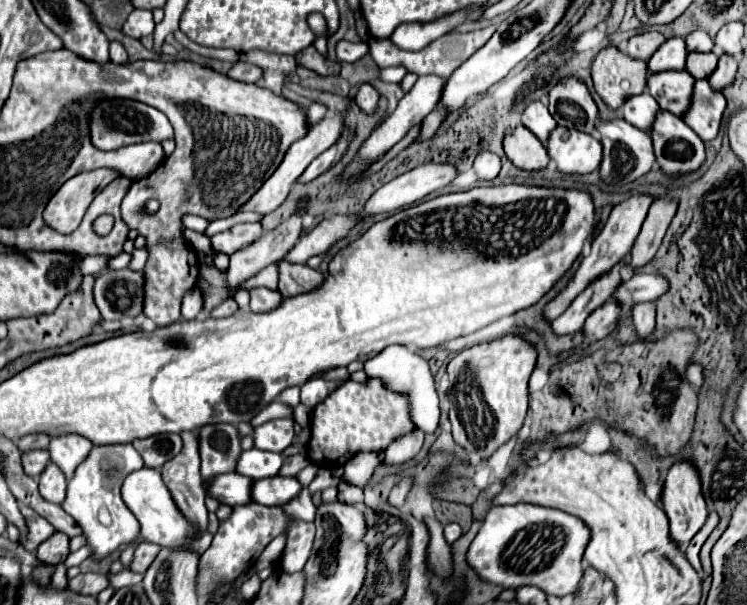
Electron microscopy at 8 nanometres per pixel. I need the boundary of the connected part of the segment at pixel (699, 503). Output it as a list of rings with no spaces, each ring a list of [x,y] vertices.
[[[683,459],[683,461],[677,461],[669,469],[669,473],[665,477],[661,501],[657,501],[657,503],[663,503],[663,511],[669,517],[673,541],[677,545],[683,545],[685,547],[691,541],[693,533],[697,533],[697,529],[701,529],[701,525],[705,523],[705,517],[709,515],[707,505],[705,505],[705,499],[703,499],[703,493],[701,493],[701,477],[699,477],[699,471],[693,465],[693,461]]]

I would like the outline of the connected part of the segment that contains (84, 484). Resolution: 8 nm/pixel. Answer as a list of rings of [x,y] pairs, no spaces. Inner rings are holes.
[[[95,445],[67,481],[67,495],[61,507],[81,525],[87,545],[93,549],[93,559],[103,559],[137,537],[137,519],[121,501],[121,485],[131,469],[141,467],[143,459],[133,445]]]

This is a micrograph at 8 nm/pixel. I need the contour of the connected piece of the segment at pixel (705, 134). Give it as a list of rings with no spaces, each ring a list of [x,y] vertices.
[[[697,79],[691,95],[691,105],[683,113],[683,121],[703,141],[711,141],[719,131],[723,111],[725,111],[725,97],[719,91],[711,89],[707,79]]]

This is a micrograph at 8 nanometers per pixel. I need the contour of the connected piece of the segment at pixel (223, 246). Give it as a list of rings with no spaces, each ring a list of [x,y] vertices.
[[[241,223],[231,227],[229,231],[217,233],[211,237],[211,249],[215,253],[225,253],[225,255],[233,255],[235,251],[251,245],[253,241],[257,241],[263,235],[263,227],[261,223]]]

